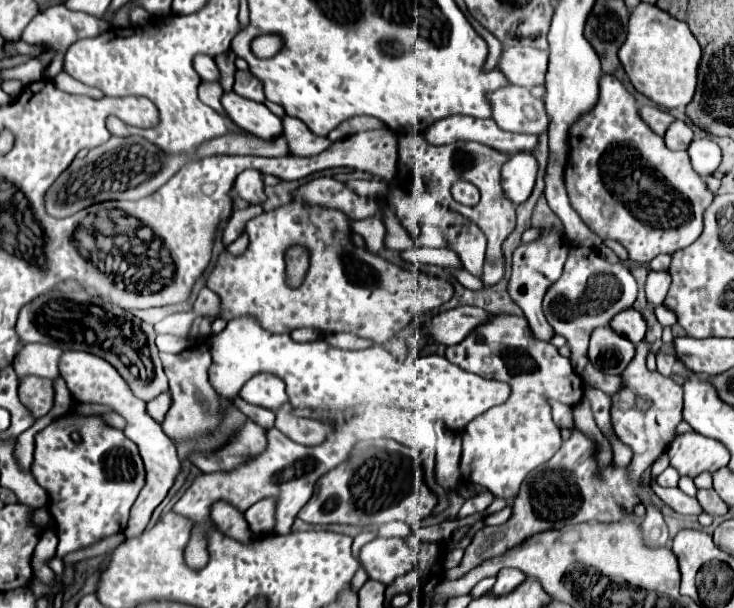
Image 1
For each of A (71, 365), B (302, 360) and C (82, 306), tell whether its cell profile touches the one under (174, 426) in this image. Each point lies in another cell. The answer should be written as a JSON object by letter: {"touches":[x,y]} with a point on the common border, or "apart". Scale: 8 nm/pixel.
{"A":{"touches":[165,433]},"B":{"touches":[207,374]},"C":{"touches":[165,373]}}

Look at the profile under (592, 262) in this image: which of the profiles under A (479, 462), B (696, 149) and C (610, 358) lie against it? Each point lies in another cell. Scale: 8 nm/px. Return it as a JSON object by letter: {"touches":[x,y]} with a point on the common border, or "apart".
{"A":{"touches":[573,368]},"B":"apart","C":{"touches":[589,339]}}

